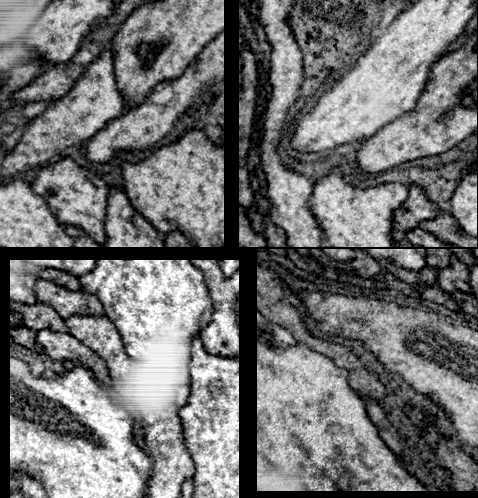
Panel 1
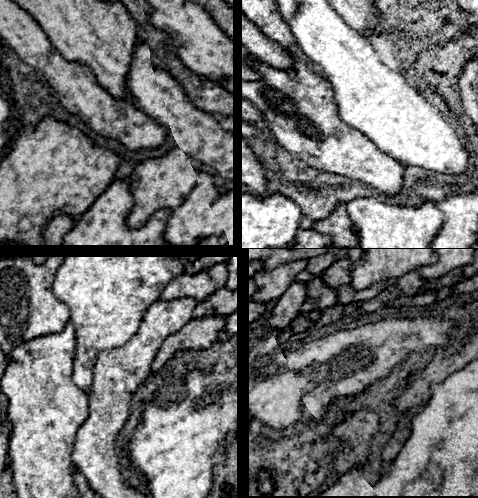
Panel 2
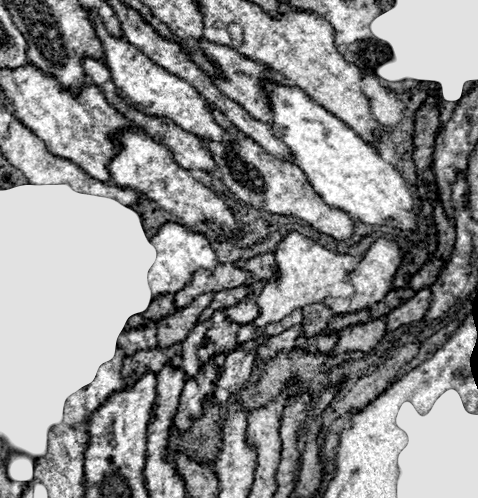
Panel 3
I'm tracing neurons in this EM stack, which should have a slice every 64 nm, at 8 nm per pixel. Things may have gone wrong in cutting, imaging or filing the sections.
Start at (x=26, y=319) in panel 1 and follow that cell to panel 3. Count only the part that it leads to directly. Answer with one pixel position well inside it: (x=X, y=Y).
(x=151, y=360)

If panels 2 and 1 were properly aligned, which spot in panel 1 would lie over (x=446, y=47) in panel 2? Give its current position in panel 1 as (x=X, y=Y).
(x=309, y=33)

